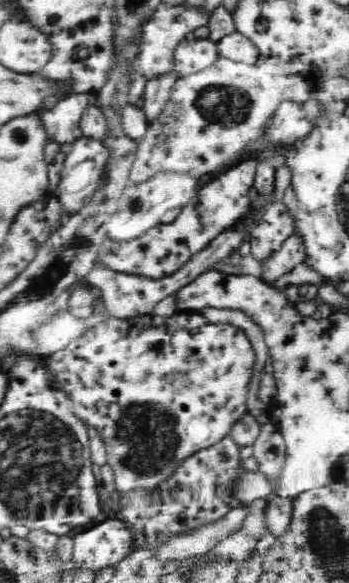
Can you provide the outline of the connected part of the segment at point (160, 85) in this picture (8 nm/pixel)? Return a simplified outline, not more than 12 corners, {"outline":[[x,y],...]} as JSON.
{"outline":[[171,71],[147,83],[140,106],[148,122],[170,100],[178,79]]}

